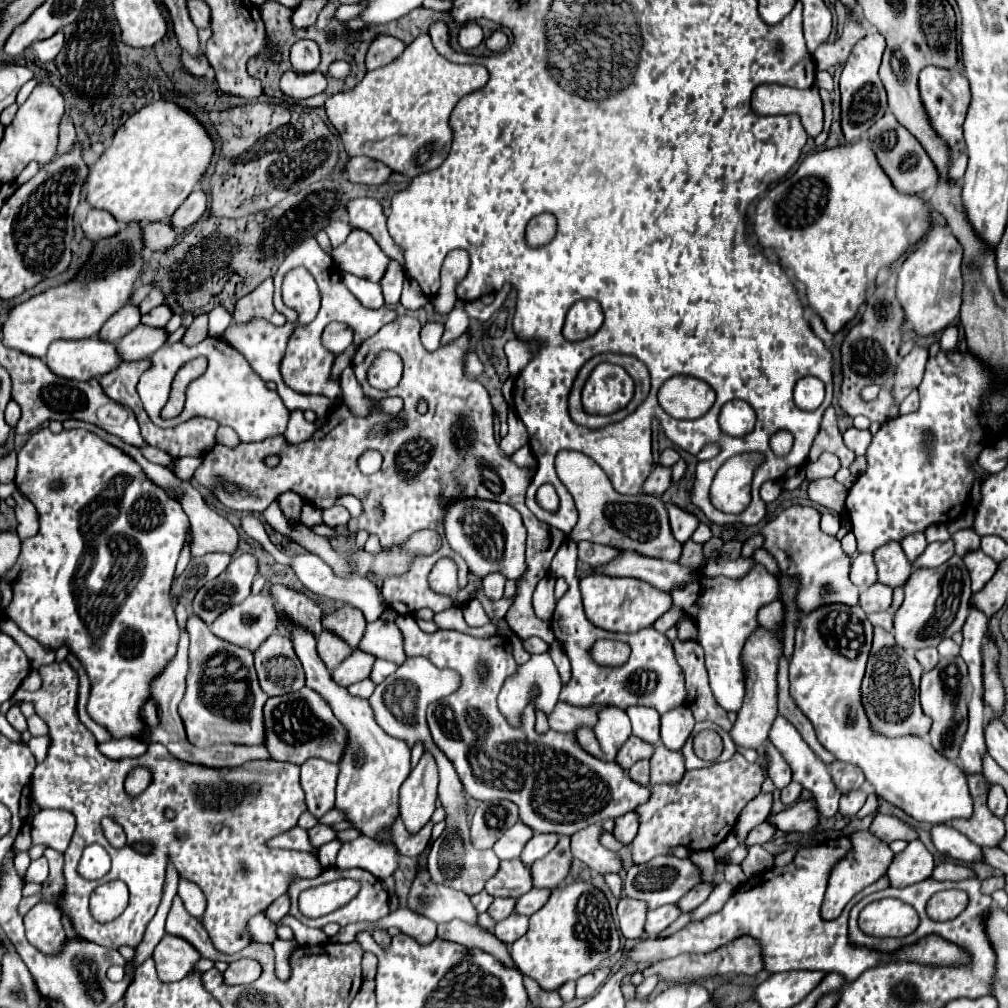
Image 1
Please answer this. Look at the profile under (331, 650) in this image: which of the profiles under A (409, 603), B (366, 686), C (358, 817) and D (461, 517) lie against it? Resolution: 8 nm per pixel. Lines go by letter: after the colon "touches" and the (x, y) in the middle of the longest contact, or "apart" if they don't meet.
A: apart
B: apart
C: touches (320, 657)
D: apart

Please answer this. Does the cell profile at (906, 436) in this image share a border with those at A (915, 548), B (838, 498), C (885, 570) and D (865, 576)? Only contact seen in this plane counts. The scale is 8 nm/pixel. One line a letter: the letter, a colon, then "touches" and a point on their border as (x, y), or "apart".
A: touches (910, 533)
B: touches (845, 502)
C: touches (884, 544)
D: touches (865, 552)

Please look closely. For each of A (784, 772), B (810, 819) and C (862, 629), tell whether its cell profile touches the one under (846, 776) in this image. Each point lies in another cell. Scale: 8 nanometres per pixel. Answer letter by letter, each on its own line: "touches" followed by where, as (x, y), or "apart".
A: apart
B: apart
C: touches (854, 766)

